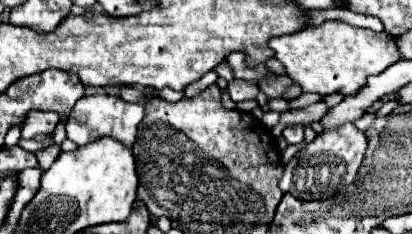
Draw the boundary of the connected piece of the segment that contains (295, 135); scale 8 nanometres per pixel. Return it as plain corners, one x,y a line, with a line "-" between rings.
289,125
283,129
283,139
287,143
301,143
303,141
303,127
301,125

